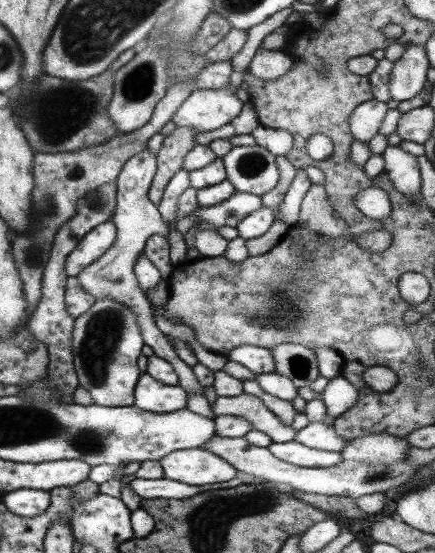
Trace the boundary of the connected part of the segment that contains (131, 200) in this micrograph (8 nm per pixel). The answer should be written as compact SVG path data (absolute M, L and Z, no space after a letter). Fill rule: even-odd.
M144 149L142 152L129 158L120 169L116 181L117 193L115 197L116 207L111 220L116 227L116 240L108 250L83 268L75 277L81 289L91 294L95 300L102 297L114 299L117 303L122 303L128 307L137 318L137 323L142 335L143 343L153 350L153 355L168 362L176 373L178 385L186 392L202 392L205 394L206 389L199 385L191 367L186 366L178 356L175 350L168 342L168 338L160 332L155 325L154 317L151 314L151 307L148 299L141 293L138 288L133 266L136 258L141 254L144 248L144 242L152 234L160 234L167 239L169 225L162 220L159 210L154 204L150 203L147 198L147 192L151 185L156 168L156 157L149 150Z

